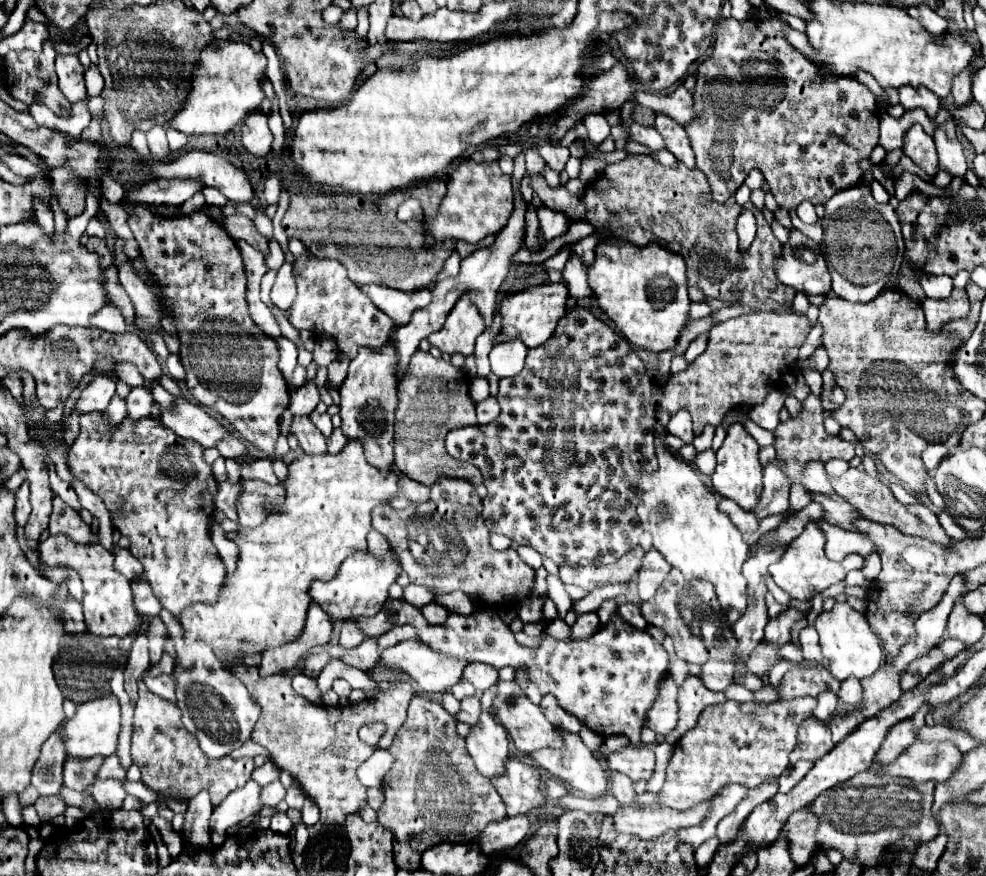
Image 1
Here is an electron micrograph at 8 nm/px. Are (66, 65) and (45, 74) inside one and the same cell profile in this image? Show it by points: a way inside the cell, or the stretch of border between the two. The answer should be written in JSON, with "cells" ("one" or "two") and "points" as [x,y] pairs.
{"cells":"two","points":[[58,55],[57,60],[55,60],[55,68],[59,78],[59,90],[72,103]]}

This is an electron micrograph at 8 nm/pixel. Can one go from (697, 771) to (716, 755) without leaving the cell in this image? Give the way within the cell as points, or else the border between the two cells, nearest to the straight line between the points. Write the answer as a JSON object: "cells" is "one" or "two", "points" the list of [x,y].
{"cells":"one","points":[[706,765]]}

